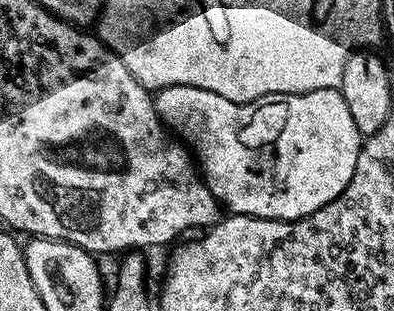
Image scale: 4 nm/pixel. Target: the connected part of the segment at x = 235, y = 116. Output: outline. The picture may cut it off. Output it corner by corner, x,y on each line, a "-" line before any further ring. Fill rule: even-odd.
164,85
154,94
153,100
159,120
178,140
190,146
197,158
203,182
220,206
232,214
295,221
298,217
308,217
313,211
337,199
345,191
349,179
353,179
361,134
338,89
274,93
258,97
256,101
237,103
201,87

